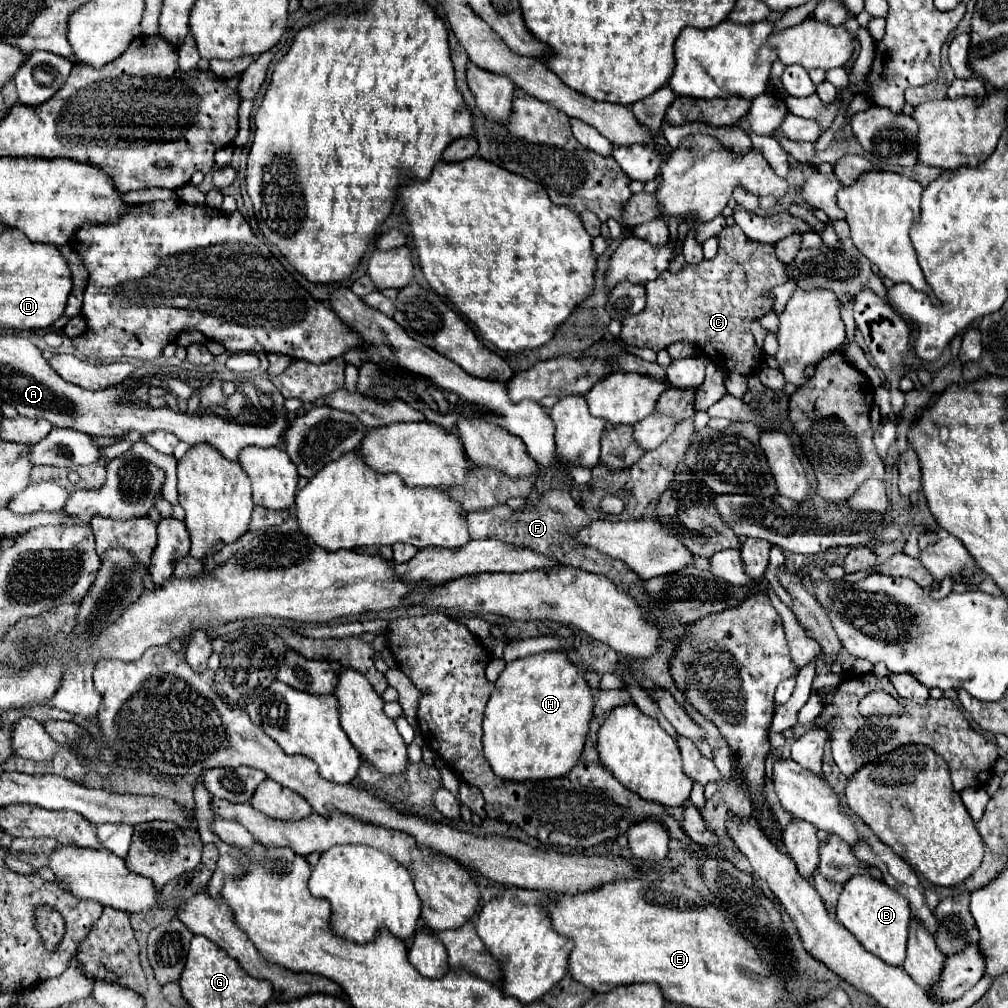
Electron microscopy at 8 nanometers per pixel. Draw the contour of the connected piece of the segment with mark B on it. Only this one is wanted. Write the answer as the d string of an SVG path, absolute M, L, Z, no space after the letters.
M854 875L842 889L836 905L838 921L862 943L866 951L880 957L888 965L902 967L906 959L906 937L910 923L908 901L900 897L894 889L866 875Z

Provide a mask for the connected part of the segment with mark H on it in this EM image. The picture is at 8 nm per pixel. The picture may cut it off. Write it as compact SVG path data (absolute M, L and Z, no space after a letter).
M544 651L506 665L484 713L484 757L506 781L546 781L564 777L578 763L594 695L582 671L564 653Z

